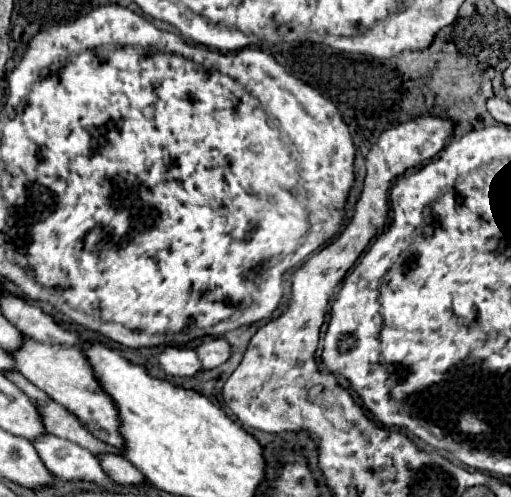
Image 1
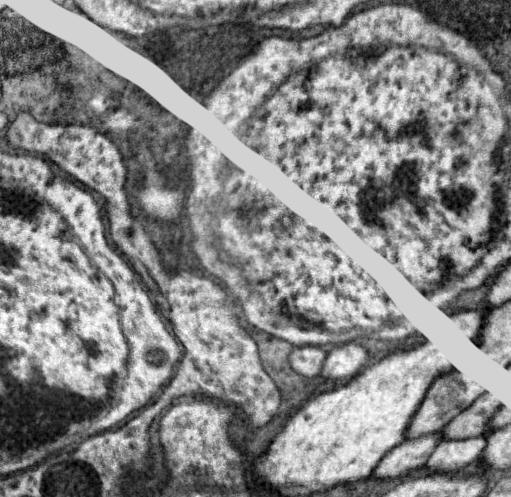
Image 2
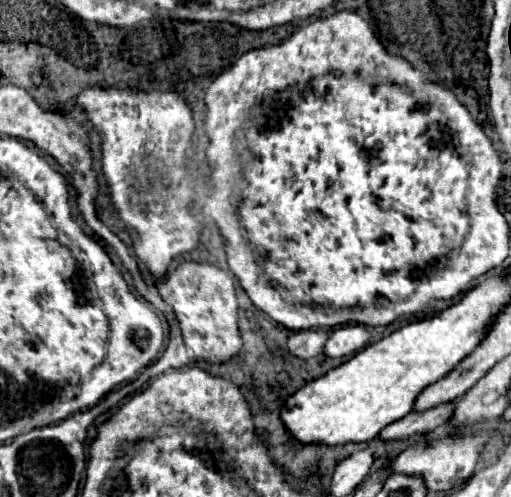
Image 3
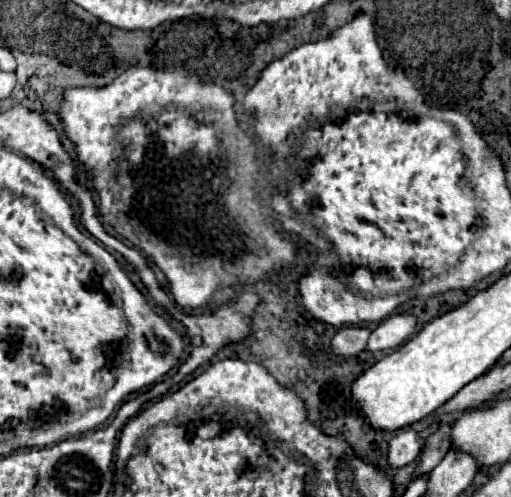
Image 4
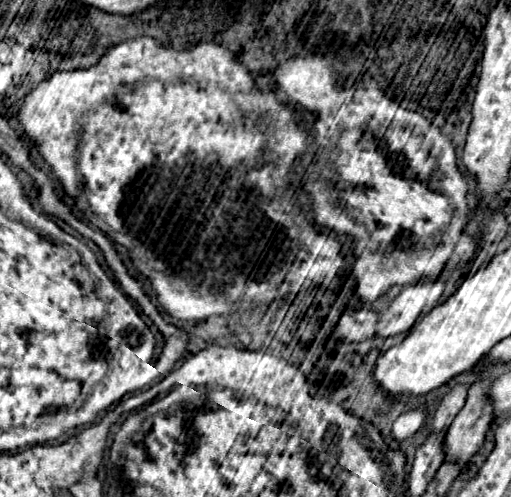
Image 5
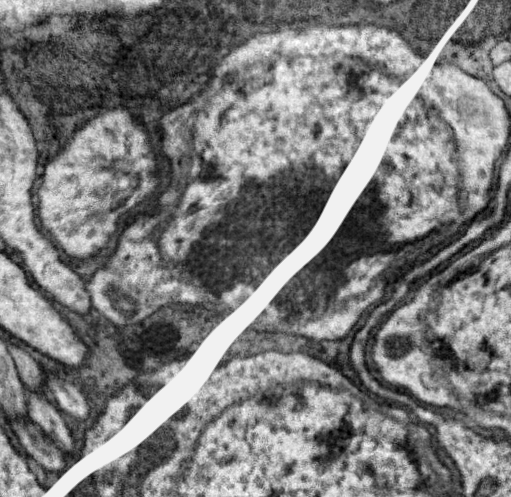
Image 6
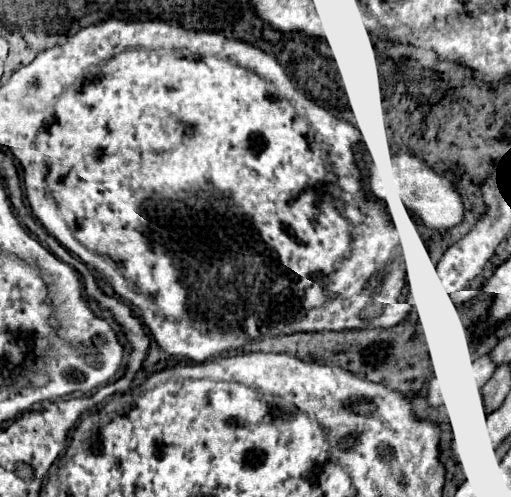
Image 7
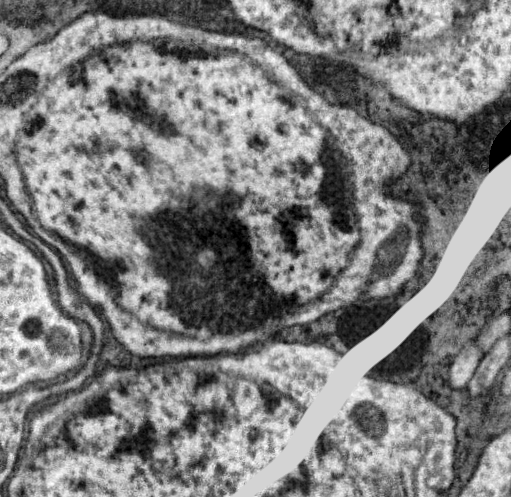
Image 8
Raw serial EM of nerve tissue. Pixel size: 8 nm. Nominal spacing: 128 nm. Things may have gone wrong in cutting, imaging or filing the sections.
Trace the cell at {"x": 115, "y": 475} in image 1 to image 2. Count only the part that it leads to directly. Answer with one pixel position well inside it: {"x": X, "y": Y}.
{"x": 406, "y": 456}

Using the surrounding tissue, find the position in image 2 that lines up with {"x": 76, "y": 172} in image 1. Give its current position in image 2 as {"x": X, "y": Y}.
{"x": 443, "y": 161}

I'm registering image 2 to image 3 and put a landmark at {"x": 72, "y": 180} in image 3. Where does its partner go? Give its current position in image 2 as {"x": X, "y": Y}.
{"x": 85, "y": 202}

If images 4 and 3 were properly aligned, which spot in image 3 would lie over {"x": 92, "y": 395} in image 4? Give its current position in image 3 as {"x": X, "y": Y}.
{"x": 63, "y": 383}

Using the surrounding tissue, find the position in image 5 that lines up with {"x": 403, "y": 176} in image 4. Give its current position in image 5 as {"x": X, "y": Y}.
{"x": 397, "y": 172}

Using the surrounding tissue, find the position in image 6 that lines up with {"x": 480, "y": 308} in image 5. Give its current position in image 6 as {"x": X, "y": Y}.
{"x": 7, "y": 297}

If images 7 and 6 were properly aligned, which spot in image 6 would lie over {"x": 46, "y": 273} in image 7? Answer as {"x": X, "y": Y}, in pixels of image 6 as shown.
{"x": 471, "y": 277}

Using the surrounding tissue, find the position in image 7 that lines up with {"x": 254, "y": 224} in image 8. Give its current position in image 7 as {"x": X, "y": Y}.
{"x": 261, "y": 227}

